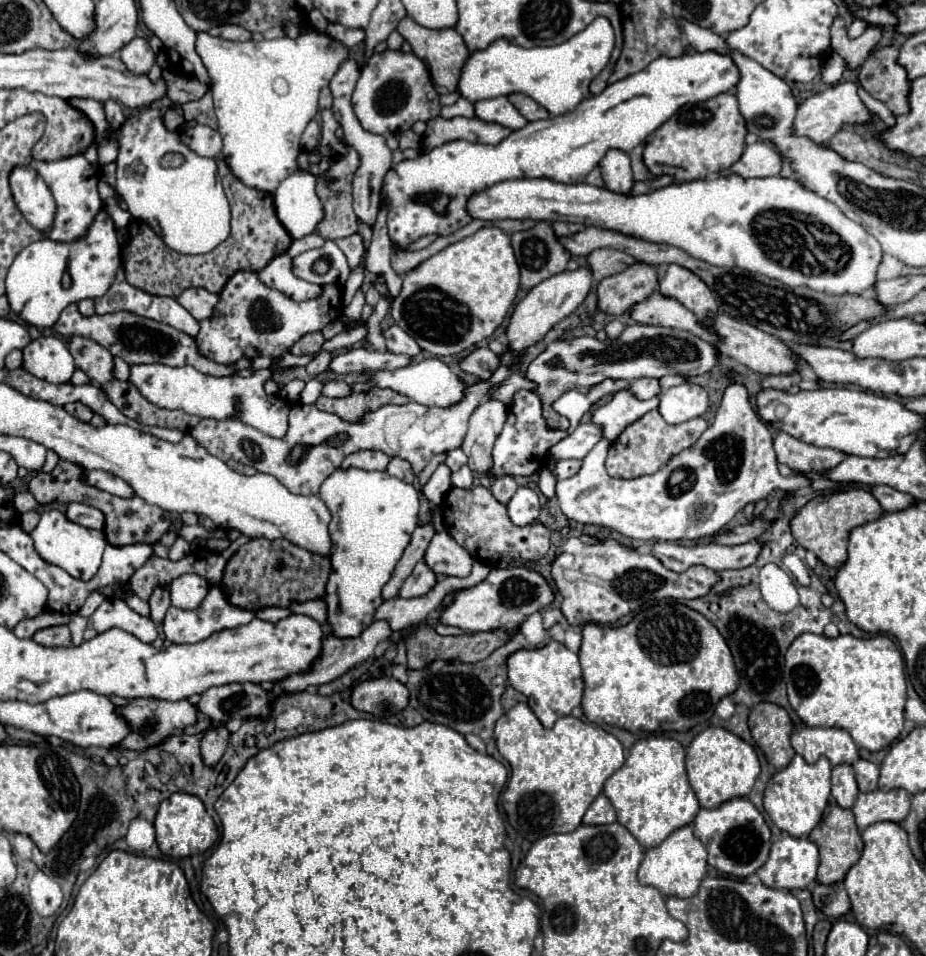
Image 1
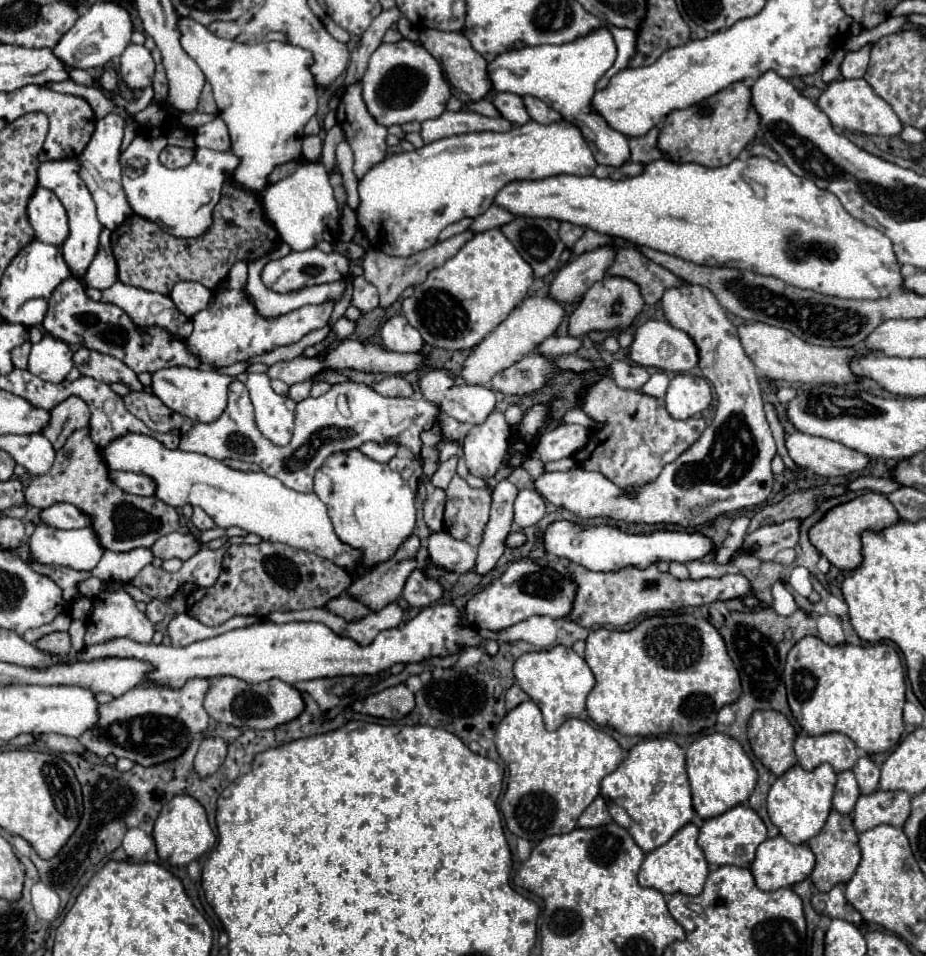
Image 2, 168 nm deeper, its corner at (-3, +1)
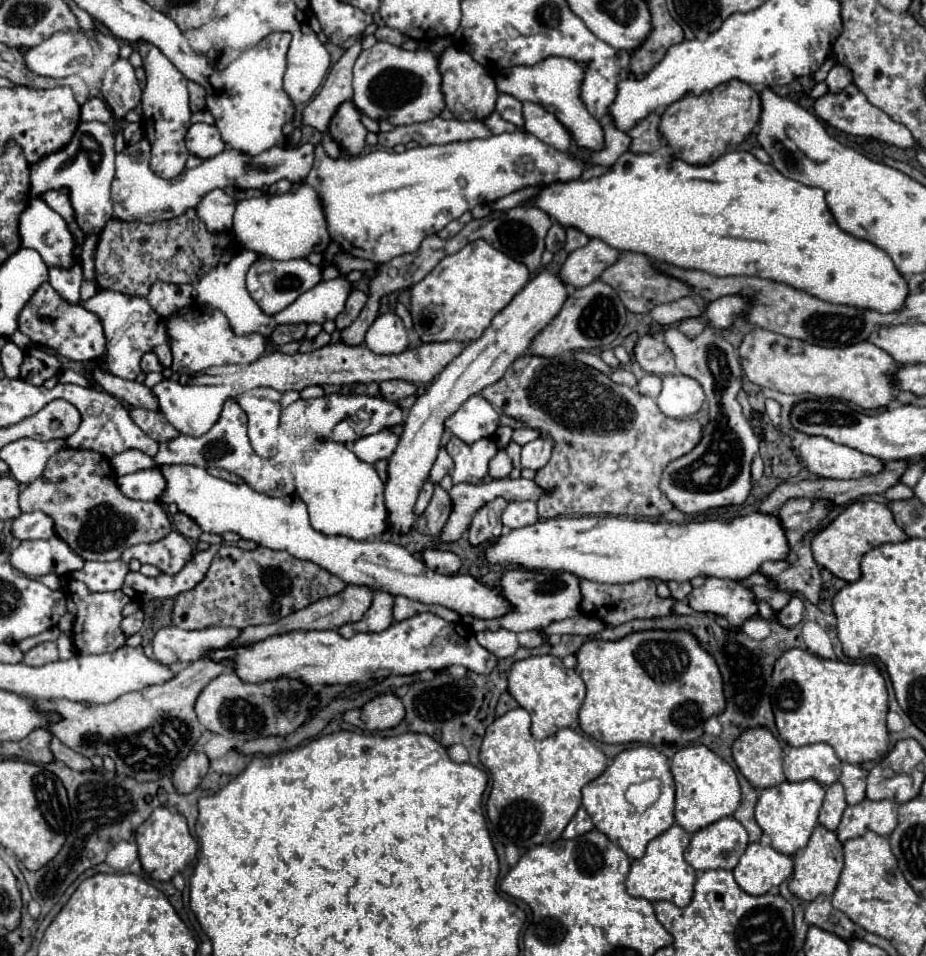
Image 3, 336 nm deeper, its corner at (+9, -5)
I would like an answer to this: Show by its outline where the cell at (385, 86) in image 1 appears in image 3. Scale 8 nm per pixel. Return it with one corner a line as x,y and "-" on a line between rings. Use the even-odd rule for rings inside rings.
378,41
374,47
364,49
354,63
354,105
370,119
386,119
392,125
410,125
434,119
446,107
438,65
440,59
430,51
406,51

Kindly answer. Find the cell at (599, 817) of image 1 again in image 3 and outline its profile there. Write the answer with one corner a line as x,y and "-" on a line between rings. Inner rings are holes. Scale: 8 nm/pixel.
580,807
580,809
576,811
576,815
570,819
570,823
566,825
562,837
564,837
564,839
574,839
574,837
584,835
586,831
592,831
592,829
594,829
592,819
586,815
586,809

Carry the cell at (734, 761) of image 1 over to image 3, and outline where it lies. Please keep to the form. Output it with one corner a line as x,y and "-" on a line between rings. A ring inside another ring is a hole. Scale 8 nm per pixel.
690,745
680,749
672,757
670,771
676,781
674,819
676,819
676,825
686,829
688,833
696,833
698,829
708,827
718,819
730,817
736,811
740,803
740,785
738,785
736,773
722,757
712,753
708,747

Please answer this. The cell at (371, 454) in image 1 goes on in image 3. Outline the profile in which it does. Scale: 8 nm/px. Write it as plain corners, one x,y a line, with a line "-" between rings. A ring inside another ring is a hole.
386,427
374,435
366,435
354,441
352,451
358,455
358,459
366,463
376,463
380,459
388,459
394,453
398,441
400,437
394,431
394,427

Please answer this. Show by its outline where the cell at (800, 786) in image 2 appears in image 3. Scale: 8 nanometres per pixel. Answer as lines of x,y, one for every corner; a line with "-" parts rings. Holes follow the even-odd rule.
800,781
800,783
780,783
776,787
768,787
760,791
760,799
756,805
756,823
760,829
770,837
772,847
778,853
794,855
802,847
806,847
814,827
818,825
818,811
822,807
826,789
814,781

